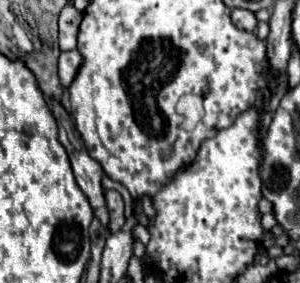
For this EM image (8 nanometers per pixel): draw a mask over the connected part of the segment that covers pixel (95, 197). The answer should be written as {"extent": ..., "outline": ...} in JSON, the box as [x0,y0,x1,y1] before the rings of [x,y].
{"extent":[69,146,111,230],"outline":[[[69,146],[69,158],[71,158],[77,184],[85,192],[95,216],[101,220],[101,224],[107,230],[107,224],[111,222],[111,218],[107,212],[107,204],[105,204],[105,190],[101,186],[101,178],[103,178],[101,164],[93,160],[85,148],[75,150],[75,146]]]}

